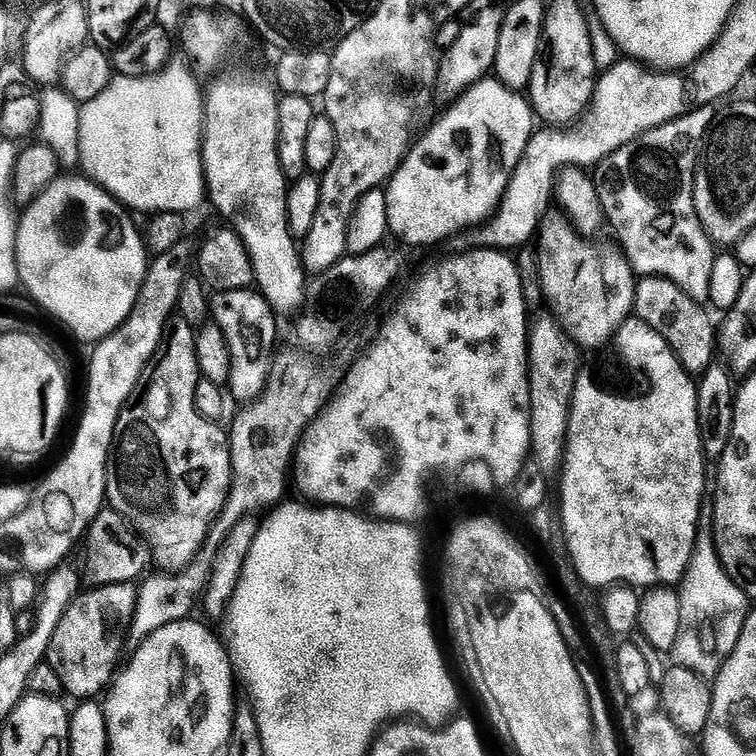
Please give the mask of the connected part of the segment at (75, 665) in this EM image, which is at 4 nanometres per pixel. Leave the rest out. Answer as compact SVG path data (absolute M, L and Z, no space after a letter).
M135 583L92 586L89 592L81 591L64 611L48 647L46 663L62 678L65 693L80 696L76 698L96 698L113 683L121 667L124 643L130 640L138 596Z

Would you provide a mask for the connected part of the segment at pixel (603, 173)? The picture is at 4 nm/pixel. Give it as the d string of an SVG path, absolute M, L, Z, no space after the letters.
M706 106L694 111L691 109L682 117L647 133L644 137L646 147L643 144L628 144L604 159L594 172L594 183L607 227L616 231L615 239L636 276L661 276L677 284L690 298L701 302L708 300L710 273L714 270L718 252L696 216L693 182L699 163L699 150L714 119L713 109Z

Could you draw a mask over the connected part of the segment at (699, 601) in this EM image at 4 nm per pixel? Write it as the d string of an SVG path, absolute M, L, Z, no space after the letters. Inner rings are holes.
M706 502L700 508L700 521L696 531L694 550L684 579L678 585L680 601L682 602L682 626L678 626L678 638L670 653L671 659L676 659L673 661L679 667L698 674L706 682L715 681L716 676L722 670L722 666L728 660L728 655L736 648L738 638L742 634L742 626L750 611L748 595L729 578L720 561L720 555L716 553L716 537L712 530L713 514L714 503L712 502Z

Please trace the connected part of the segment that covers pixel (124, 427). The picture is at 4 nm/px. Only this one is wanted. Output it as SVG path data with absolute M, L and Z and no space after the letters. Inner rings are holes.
M176 318L171 321L164 332L164 337L161 338L161 344L157 348L157 352L160 354L160 360L151 360L145 366L145 370L143 374L141 374L141 380L144 381L144 388L139 388L140 396L131 396L127 402L124 403L123 410L120 411L120 417L118 418L118 422L116 423L116 433L114 434L114 438L112 439L112 453L108 456L108 491L106 493L106 504L107 507L111 508L112 510L116 511L122 519L125 520L130 525L132 532L135 533L137 537L146 545L148 552L150 553L150 560L153 565L157 564L157 569L160 570L167 570L169 573L172 574L180 574L185 571L184 568L187 566L188 563L191 562L192 559L195 558L196 555L199 554L200 551L204 548L204 543L208 540L208 535L211 534L212 528L214 532L214 525L220 519L220 512L224 508L224 503L228 501L228 492L232 489L232 455L230 454L230 446L228 445L228 437L229 433L227 431L224 432L222 430L223 427L219 423L212 423L211 421L207 420L198 410L198 406L195 404L195 391L198 390L199 382L202 379L200 375L200 367L198 366L198 358L196 357L196 333L197 329L191 328L189 324L185 320ZM136 436L144 436L144 440L140 440L140 444L136 444Z

